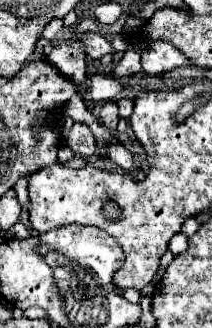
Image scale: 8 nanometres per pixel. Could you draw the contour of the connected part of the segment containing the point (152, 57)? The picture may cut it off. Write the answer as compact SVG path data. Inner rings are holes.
M153 43L149 49L141 51L145 73L165 73L181 65L193 65L179 49L171 43Z

